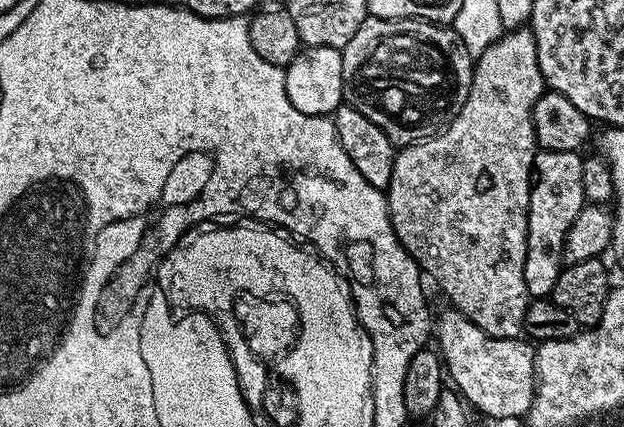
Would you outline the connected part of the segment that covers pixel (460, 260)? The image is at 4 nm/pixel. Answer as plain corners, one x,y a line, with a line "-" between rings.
509,29
501,38
494,41
486,51
475,59
473,64
473,80
467,101
463,101
463,109
454,117
452,123
429,139
419,139
416,143
404,144
396,152
394,168
387,188
389,201
389,220
398,243
403,245
405,253
413,258
414,264
426,276
429,275
441,286
441,291
450,299
452,310
466,315
483,333
496,339
515,339
524,332
525,314
531,302
531,296
525,278
523,265
527,261
527,213
529,212
529,189
533,177
533,159
539,150
535,129
533,128
533,110
535,101
539,101
541,92
546,90
543,73
539,73
539,55
535,53
535,37
529,29

